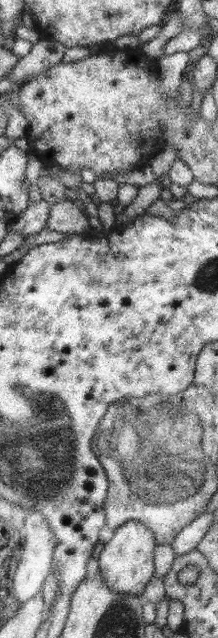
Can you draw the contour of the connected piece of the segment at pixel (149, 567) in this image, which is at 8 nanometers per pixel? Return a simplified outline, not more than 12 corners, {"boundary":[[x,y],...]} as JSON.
{"boundary":[[118,526],[97,558],[105,585],[140,595],[153,575],[153,532]]}

